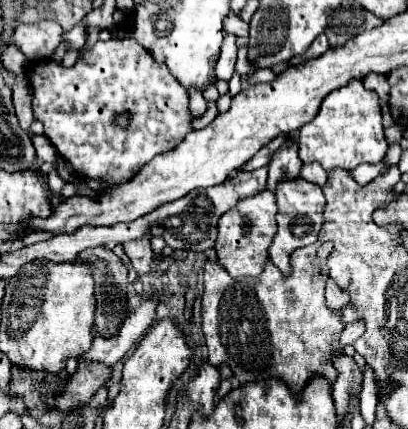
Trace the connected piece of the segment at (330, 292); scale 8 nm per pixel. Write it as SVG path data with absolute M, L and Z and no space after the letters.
M330 279L330 281L326 283L326 305L328 305L330 309L334 309L334 311L340 311L340 309L346 307L348 301L350 301L350 299L346 299L346 293L344 293L344 291L338 291L336 283Z

